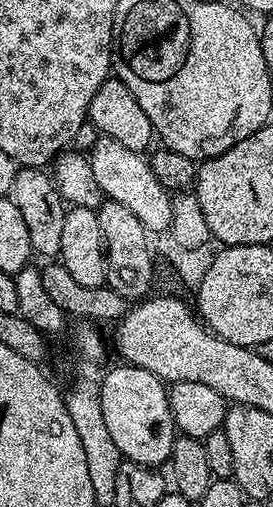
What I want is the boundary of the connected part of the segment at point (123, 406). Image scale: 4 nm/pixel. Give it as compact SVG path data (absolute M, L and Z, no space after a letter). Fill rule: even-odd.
M118 365L104 379L98 380L101 410L105 425L116 443L120 456L128 463L162 468L171 458L177 438L173 413L169 409L168 388L149 369Z

